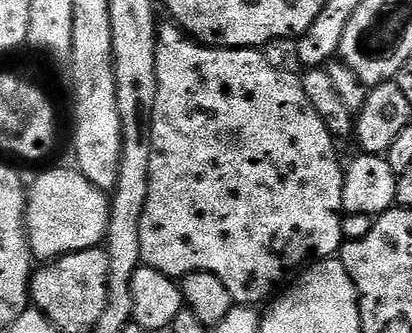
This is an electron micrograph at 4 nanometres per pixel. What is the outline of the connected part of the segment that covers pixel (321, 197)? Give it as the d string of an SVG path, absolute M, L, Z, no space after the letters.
M199 42L189 45L189 48L160 46L156 50L158 94L152 115L150 194L146 194L146 210L142 210L140 227L141 261L143 267L153 268L173 278L183 278L191 272L209 272L224 283L226 290L230 290L233 305L260 306L260 303L263 305L293 273L303 269L309 261L326 260L339 253L340 245L345 241L342 234L342 190L346 168L343 163L340 165L340 156L336 153L337 141L330 130L326 130L326 122L318 118L314 106L310 106L310 98L306 98L306 90L302 90L302 82L297 73L275 68L266 57L260 56L264 54L254 48L209 48Z

